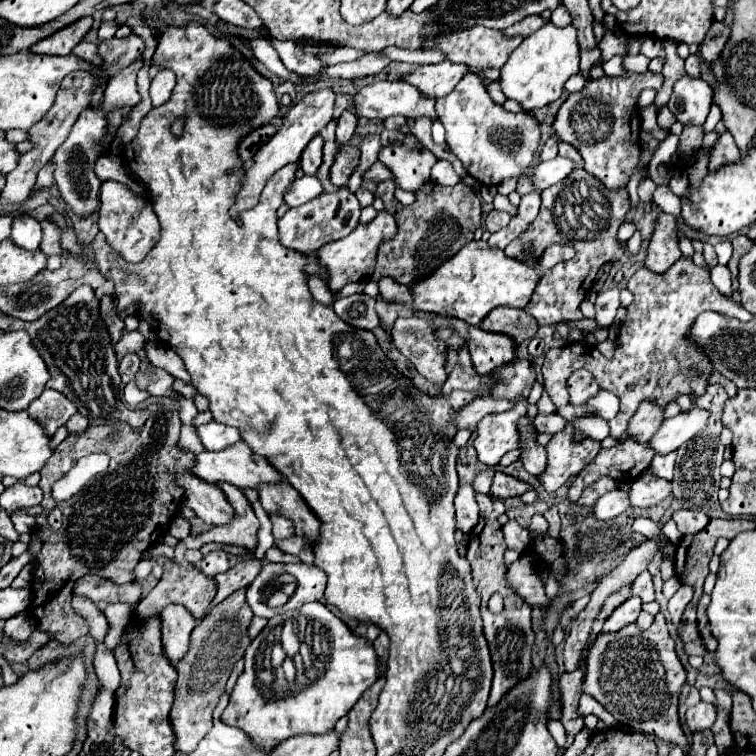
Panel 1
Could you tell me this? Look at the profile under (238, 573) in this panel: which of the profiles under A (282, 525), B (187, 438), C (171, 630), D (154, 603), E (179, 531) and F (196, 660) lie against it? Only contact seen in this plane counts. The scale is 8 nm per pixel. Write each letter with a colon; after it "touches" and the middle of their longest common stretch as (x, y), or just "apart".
A: apart
B: apart
C: apart
D: touches (215, 594)
E: apart
F: touches (227, 596)

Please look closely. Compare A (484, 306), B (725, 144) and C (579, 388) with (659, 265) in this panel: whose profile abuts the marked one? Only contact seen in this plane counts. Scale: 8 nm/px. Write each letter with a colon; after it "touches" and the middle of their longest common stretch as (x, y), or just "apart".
A: apart
B: apart
C: apart

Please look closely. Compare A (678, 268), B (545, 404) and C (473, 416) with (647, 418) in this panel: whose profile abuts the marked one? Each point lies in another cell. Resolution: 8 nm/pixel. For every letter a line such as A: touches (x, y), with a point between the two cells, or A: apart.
A: touches (639, 406)
B: apart
C: apart

